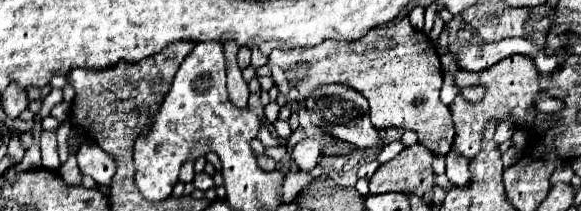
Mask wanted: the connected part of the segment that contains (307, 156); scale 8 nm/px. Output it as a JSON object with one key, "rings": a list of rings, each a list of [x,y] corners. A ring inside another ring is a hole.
{"rings":[[[319,132],[319,134],[313,136],[313,138],[305,138],[305,140],[297,142],[297,144],[293,146],[293,150],[289,152],[289,156],[291,156],[291,160],[299,166],[299,170],[309,172],[309,170],[313,170],[313,168],[317,166],[317,156],[321,154],[321,148],[323,148],[327,142],[331,142],[331,140],[333,140],[331,136]]]}

